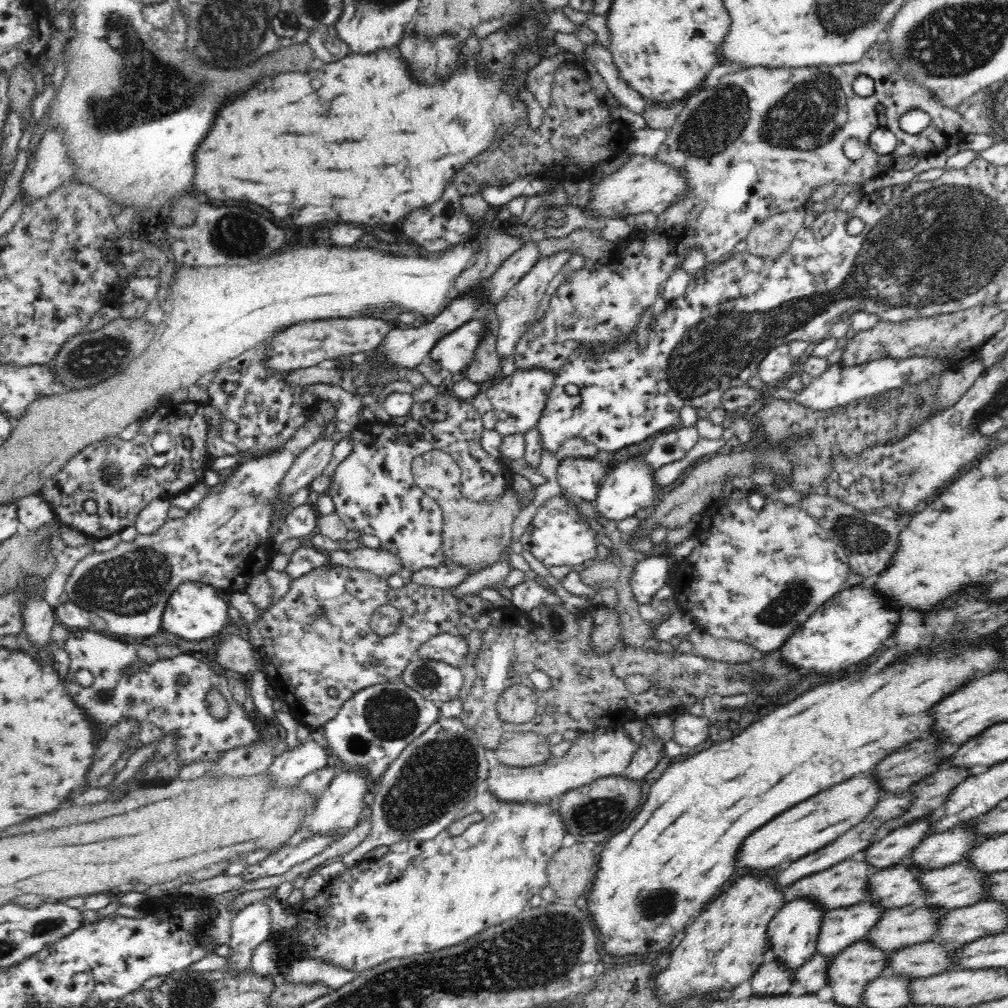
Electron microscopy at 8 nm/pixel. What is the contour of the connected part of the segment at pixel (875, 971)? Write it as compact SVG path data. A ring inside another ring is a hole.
M868 938L855 942L840 954L832 957L832 965L828 968L828 985L832 986L833 1002L844 1007L858 1007L864 1002L866 986L880 978L888 967L888 954L876 947Z

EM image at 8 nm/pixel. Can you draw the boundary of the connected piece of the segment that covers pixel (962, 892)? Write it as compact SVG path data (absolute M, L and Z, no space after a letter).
M970 859L926 870L920 876L922 885L928 891L922 903L950 910L988 900L986 876L988 873L978 869Z

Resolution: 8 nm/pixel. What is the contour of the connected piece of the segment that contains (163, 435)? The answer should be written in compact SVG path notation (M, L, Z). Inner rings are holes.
M172 401L163 405L158 404L154 414L145 422L141 422L132 440L126 441L119 436L112 436L89 444L75 454L54 477L45 480L39 495L48 501L61 524L84 531L94 539L118 533L122 528L134 525L139 512L150 502L158 498L169 500L172 496L202 481L202 474L207 470L206 464L212 458L206 450L208 419L219 428L220 415L209 405L198 405L189 401L181 404ZM186 440L190 440L189 446L184 443ZM89 500L96 504L94 513L84 509L84 504Z

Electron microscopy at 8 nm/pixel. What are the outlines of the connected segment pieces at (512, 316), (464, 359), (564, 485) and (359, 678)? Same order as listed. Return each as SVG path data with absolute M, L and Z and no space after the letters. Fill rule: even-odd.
M558 250L554 254L542 256L530 270L530 273L518 282L513 292L507 294L503 300L496 304L496 314L500 318L497 334L497 352L502 360L508 355L515 353L520 337L526 332L526 324L533 319L537 304L544 296L549 282L570 262L572 256L573 253L570 250Z
M472 319L436 340L436 345L430 350L430 359L440 370L446 370L446 373L464 373L464 368L474 358L482 333L483 322Z
M566 458L557 468L562 492L582 502L594 503L606 475L606 467L591 458Z
M332 565L331 567L322 566L322 568L314 568L312 572L296 578L288 590L288 594L284 598L280 598L278 601L270 606L270 608L258 618L255 626L261 634L261 644L256 648L261 656L261 664L264 674L266 675L269 686L272 689L277 690L279 693L279 702L282 706L290 710L296 721L311 726L314 730L321 730L322 726L326 725L330 720L333 720L342 706L359 690L375 686L376 684L390 683L391 678L401 676L405 666L409 663L409 660L420 650L420 646L427 640L430 640L433 636L440 635L442 633L450 633L456 631L458 622L460 620L460 614L458 613L458 598L454 596L452 591L433 587L430 585L418 584L414 581L405 583L402 588L393 588L387 583L387 579L376 576L372 571L353 569L348 567L341 567L338 565ZM382 604L392 605L399 611L400 624L395 627L395 631L386 636L380 636L376 634L371 627L371 620L373 614ZM328 688L338 689L338 696L336 698L330 698L327 694Z

